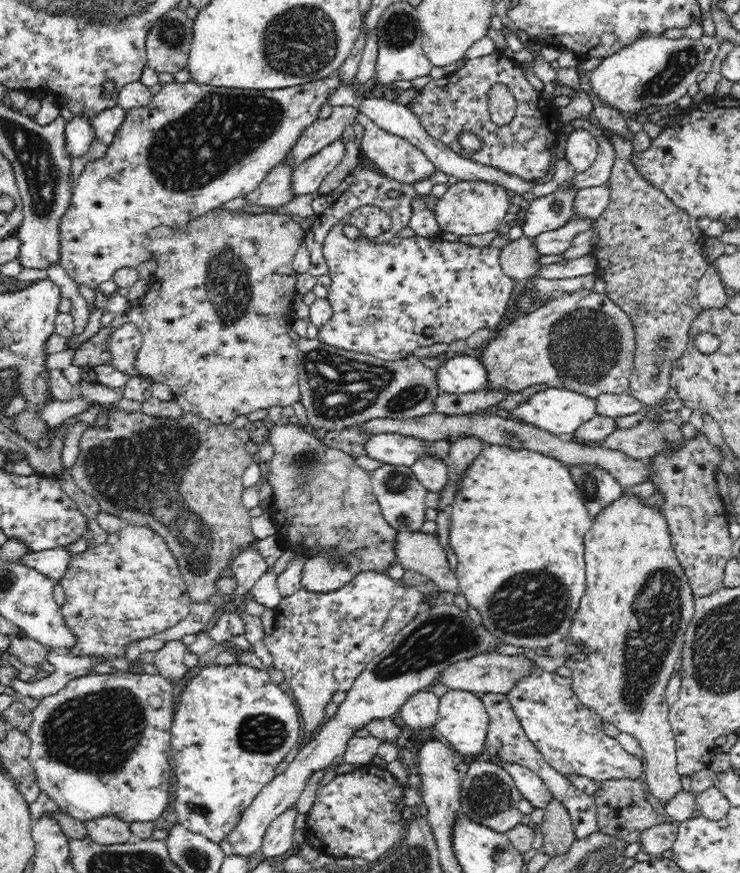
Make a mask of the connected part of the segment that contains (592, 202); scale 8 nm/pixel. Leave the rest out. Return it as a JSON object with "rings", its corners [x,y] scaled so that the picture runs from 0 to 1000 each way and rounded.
{"rings":[[[819,212],[781,216],[774,229],[774,250],[808,250],[822,236],[824,221]]]}

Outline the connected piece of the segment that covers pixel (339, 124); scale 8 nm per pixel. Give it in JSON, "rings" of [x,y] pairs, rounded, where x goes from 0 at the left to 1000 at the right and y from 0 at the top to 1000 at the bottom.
{"rings":[[[449,123],[446,135],[430,136],[418,147],[414,147],[384,183],[385,188],[400,192],[408,186],[414,186],[415,181],[450,165],[451,160],[462,157],[469,144],[481,142],[485,131],[485,126],[478,123]]]}

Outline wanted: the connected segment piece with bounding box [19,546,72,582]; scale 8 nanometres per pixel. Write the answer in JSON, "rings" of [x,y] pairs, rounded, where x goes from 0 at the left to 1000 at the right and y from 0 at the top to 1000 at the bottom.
{"rings":[[[81,625],[65,630],[41,631],[31,635],[26,641],[70,666],[78,667],[86,661],[96,637],[95,631],[89,631],[86,625]]]}

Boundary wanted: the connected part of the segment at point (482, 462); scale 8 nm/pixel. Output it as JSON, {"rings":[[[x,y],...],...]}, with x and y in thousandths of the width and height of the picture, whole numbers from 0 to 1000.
{"rings":[[[655,509],[651,518],[628,536],[615,568],[608,582],[605,582],[608,589],[607,623],[614,629],[614,635],[616,635],[619,641],[615,660],[630,688],[651,706],[651,716],[673,730],[678,737],[696,741],[724,745],[726,742],[743,741],[757,733],[768,733],[770,717],[773,717],[781,692],[784,692],[784,685],[789,683],[789,674],[792,674],[789,612],[800,603],[797,588],[789,580],[789,573],[786,573],[781,558],[770,543],[769,533],[764,533],[749,523],[735,522],[728,518],[711,514],[695,515],[685,511]]]}

